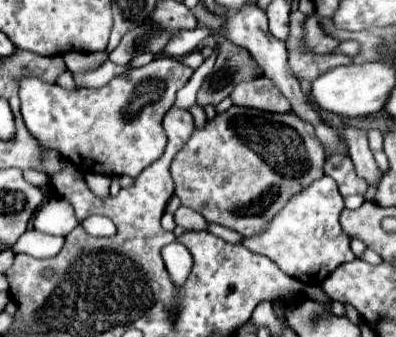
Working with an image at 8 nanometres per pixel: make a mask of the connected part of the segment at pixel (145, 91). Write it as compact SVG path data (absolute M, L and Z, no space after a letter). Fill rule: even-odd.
M157 57L139 69L127 69L123 75L111 79L99 89L63 89L57 83L45 83L37 77L27 77L21 81L21 115L29 133L37 139L43 151L57 151L63 159L73 163L81 171L101 173L107 177L129 175L137 177L145 167L155 163L157 157L165 153L165 131L161 127L163 115L175 103L177 91L189 81L193 71L179 59Z

